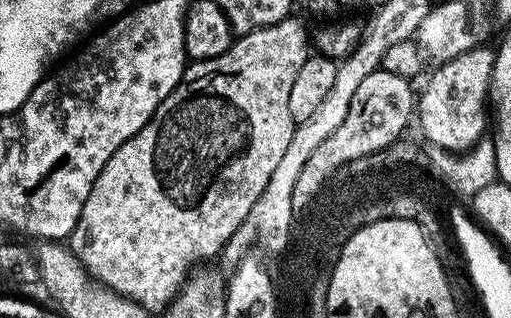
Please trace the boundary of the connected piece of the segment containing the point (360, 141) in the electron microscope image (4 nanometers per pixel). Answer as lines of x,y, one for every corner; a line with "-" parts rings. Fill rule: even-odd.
378,68
365,76
355,91
351,100
349,112
341,126
337,127
331,136
324,140
307,159
307,164
299,171
299,180
293,193
294,207
304,208
313,201
313,197
323,188
323,184
343,164
371,152
382,150
398,141
410,122
415,110
415,92
411,90
412,83
401,76

